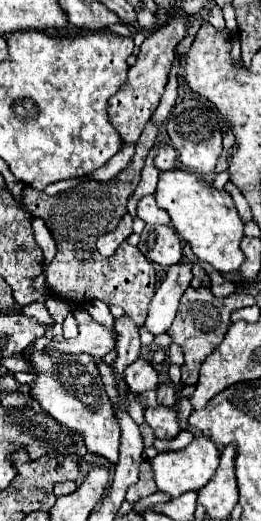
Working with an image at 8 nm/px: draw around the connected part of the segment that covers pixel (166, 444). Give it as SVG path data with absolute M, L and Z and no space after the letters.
M181 431L175 439L171 439L171 441L159 441L159 439L155 439L153 441L153 447L157 449L157 451L177 451L177 449L183 449L183 447L187 447L189 443L191 443L191 439L193 439L193 433L191 431Z

